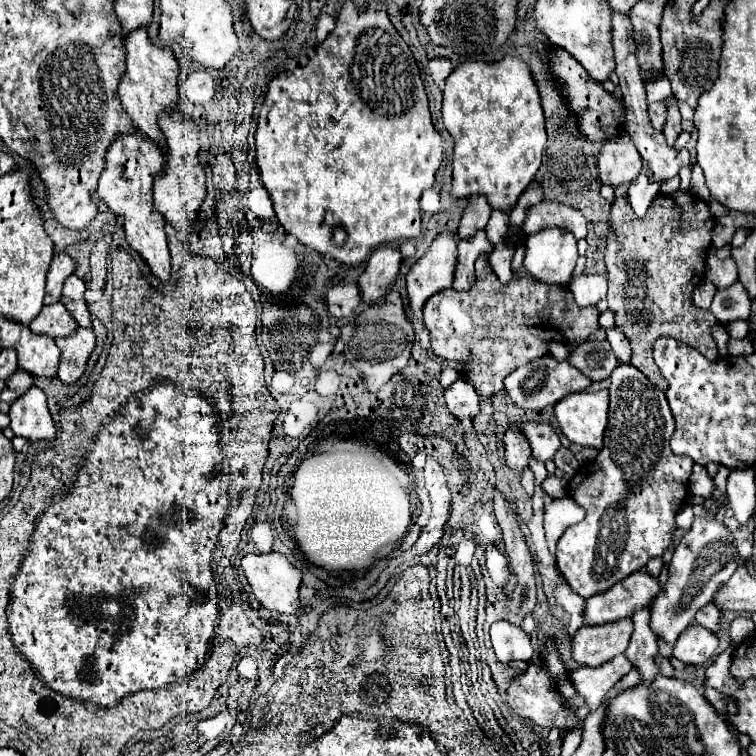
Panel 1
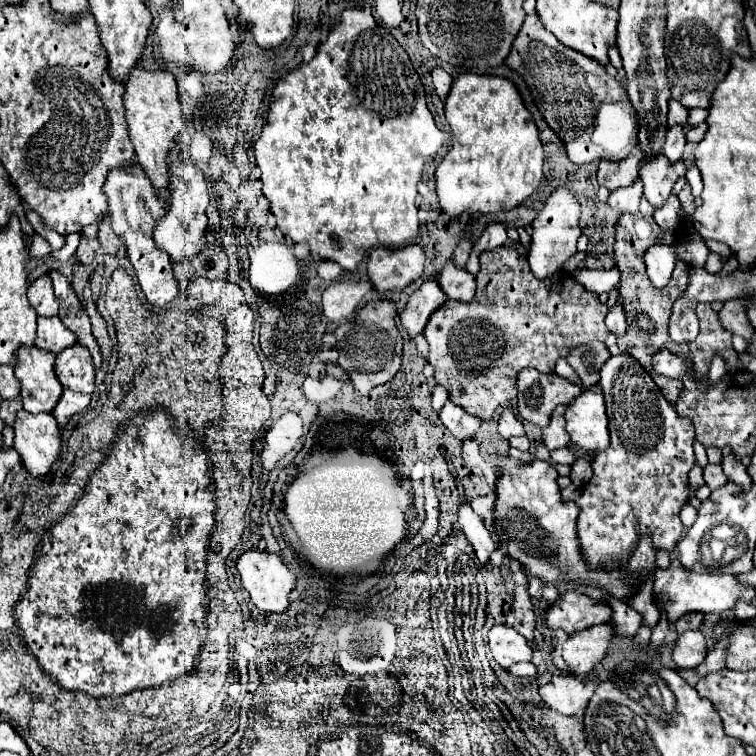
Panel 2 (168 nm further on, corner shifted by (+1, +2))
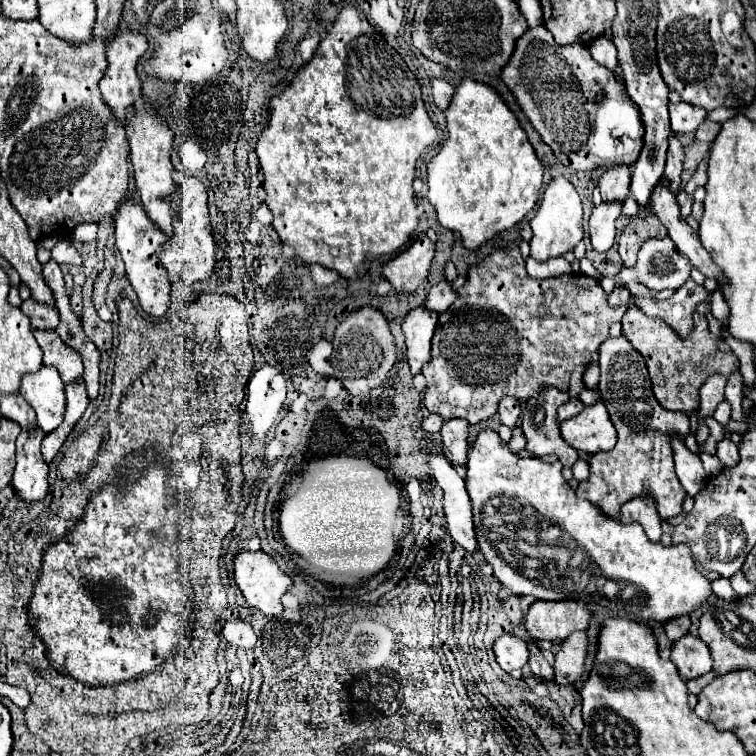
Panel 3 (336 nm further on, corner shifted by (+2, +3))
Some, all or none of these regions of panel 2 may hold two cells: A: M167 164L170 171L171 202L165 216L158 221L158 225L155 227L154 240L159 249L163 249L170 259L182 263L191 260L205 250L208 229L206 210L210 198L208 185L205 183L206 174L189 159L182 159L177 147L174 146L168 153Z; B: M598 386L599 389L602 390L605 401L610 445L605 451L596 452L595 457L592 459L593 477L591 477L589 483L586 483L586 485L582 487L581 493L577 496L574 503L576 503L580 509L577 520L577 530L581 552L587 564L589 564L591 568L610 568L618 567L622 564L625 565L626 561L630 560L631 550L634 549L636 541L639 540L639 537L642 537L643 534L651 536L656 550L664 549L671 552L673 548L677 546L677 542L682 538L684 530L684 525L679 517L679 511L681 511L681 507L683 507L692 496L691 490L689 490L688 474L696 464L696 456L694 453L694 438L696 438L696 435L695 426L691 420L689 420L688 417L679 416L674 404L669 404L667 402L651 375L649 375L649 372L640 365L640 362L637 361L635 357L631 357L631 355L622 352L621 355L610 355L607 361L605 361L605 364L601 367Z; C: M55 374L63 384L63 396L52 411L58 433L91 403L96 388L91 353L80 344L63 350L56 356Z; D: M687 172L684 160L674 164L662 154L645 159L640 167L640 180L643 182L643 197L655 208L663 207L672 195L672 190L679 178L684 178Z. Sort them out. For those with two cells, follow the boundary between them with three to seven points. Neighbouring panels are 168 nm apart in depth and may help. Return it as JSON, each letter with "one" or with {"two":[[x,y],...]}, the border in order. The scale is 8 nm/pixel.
{"A":"one","B":"one","C":"one","D":"one"}

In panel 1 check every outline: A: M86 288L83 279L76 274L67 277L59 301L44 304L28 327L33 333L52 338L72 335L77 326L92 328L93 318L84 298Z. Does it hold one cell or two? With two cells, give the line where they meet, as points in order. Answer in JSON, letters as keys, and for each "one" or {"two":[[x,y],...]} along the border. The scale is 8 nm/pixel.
{"A":{"two":[[59,300],[69,311],[77,325]]}}

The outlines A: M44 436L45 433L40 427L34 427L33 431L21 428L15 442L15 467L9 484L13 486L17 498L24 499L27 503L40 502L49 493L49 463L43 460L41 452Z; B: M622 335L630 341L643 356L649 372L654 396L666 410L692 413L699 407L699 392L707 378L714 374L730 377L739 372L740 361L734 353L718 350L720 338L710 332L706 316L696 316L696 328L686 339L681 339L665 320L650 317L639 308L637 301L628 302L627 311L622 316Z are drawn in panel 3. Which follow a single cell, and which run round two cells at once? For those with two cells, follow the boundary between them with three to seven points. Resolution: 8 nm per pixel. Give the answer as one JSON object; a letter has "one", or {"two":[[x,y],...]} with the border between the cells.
{"A":"one","B":"one"}

